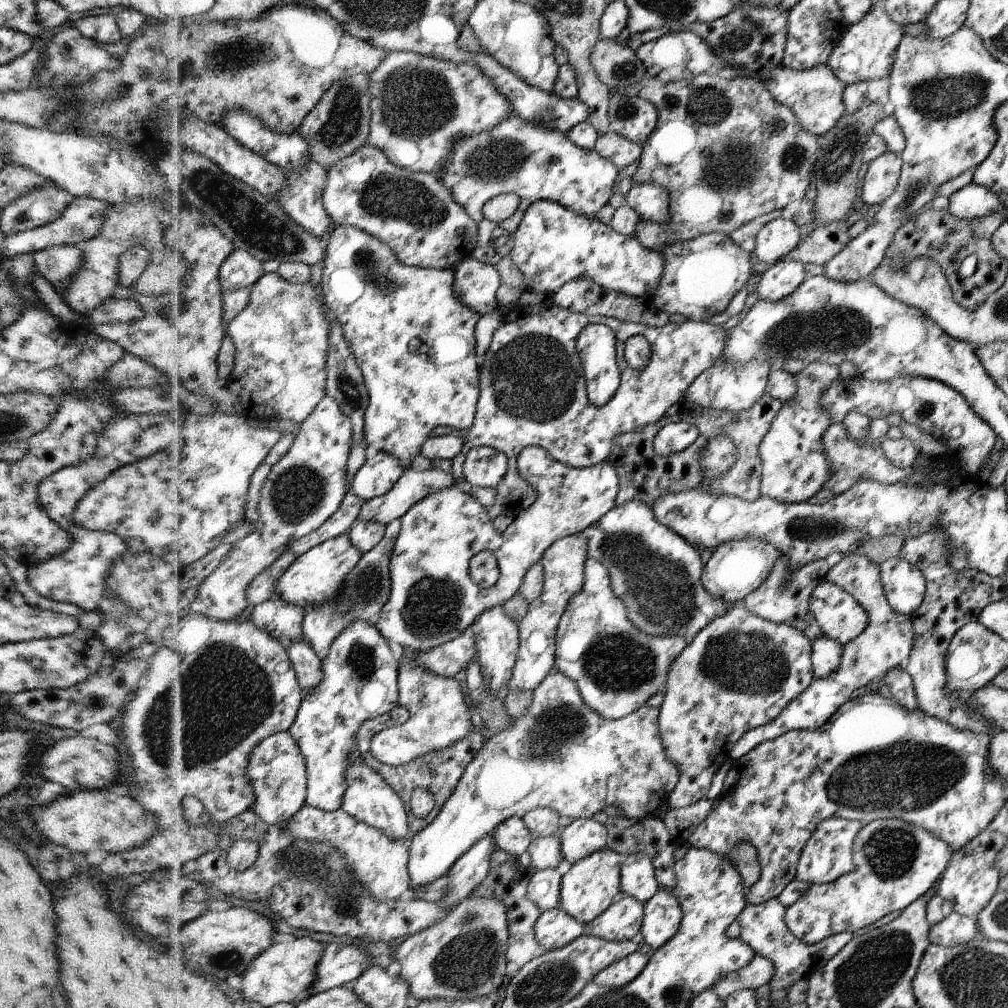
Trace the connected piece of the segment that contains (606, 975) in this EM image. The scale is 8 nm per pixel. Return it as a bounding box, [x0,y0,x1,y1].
[592,952,650,989]

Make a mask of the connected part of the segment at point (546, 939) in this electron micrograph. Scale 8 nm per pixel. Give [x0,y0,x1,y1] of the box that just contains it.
[535,907,588,951]

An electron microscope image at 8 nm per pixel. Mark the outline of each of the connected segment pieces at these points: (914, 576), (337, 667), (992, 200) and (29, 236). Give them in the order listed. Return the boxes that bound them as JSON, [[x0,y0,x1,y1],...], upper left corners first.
[[879,556,926,617],[289,619,401,811],[948,183,1005,220],[2,197,108,256]]

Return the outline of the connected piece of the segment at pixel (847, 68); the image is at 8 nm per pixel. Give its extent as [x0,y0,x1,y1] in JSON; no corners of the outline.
[828,7,906,85]

